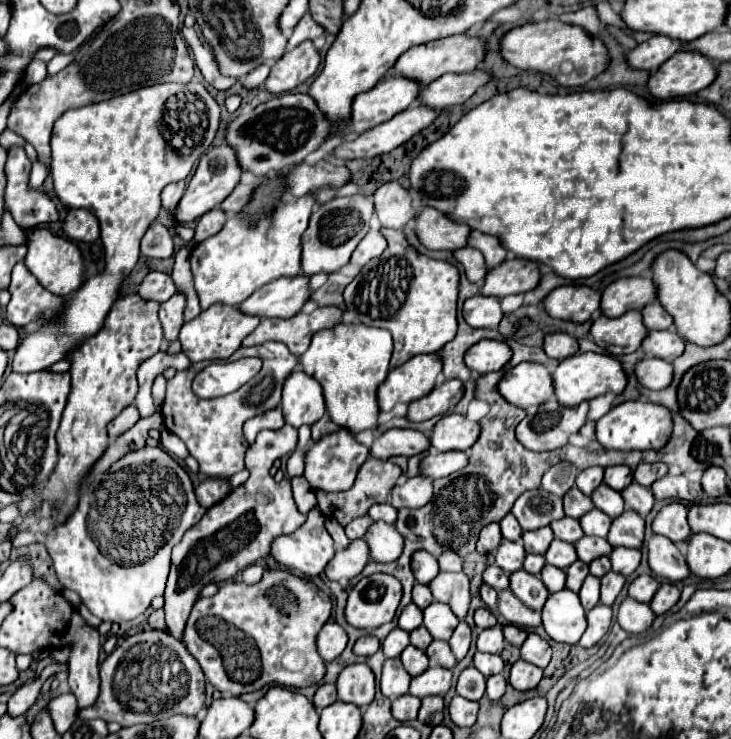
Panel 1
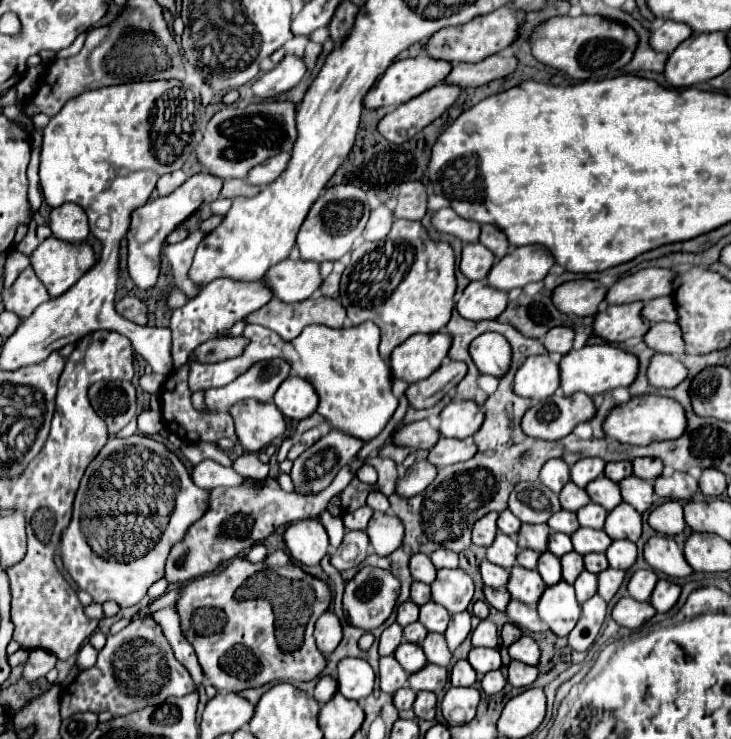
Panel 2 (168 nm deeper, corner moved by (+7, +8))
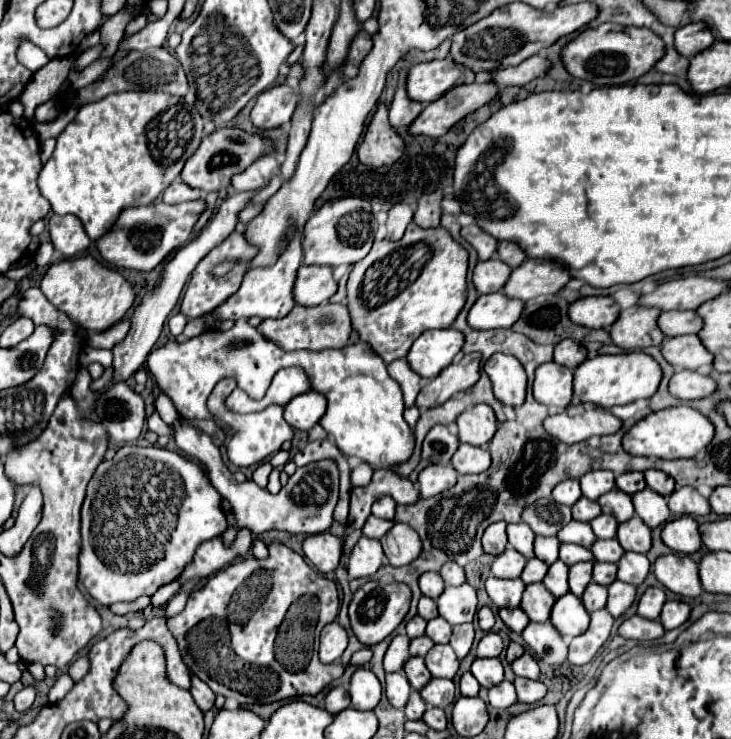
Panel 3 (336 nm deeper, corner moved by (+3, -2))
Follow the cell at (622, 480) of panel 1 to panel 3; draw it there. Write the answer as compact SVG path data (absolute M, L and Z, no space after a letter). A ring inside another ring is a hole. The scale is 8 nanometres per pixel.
M626 472L616 478L616 486L626 494L636 494L646 488L646 480L642 472Z

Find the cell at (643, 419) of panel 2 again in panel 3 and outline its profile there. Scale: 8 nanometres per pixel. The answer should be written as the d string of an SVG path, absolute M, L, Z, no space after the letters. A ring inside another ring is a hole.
M674 406L660 412L652 412L636 426L628 430L622 440L626 452L634 456L654 456L664 460L678 460L678 458L694 458L700 450L704 450L714 438L714 424L708 416L700 414L690 406Z

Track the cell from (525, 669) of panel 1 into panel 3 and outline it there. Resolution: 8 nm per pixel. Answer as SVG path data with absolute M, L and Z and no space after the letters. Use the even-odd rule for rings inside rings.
M516 678L514 680L516 686L516 694L518 694L518 702L526 702L526 704L534 704L540 702L546 696L546 686L538 680L526 680L526 678Z

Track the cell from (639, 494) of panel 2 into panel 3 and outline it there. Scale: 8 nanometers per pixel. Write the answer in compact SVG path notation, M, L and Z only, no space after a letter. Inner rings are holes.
M644 488L640 494L632 496L636 514L650 526L658 528L670 518L670 508L668 508L668 498L654 492L652 488Z

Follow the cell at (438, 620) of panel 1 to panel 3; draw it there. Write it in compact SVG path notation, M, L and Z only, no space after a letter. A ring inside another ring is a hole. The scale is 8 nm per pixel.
M438 616L438 618L428 622L426 636L432 638L436 644L448 644L450 642L450 634L452 634L452 626L444 618Z

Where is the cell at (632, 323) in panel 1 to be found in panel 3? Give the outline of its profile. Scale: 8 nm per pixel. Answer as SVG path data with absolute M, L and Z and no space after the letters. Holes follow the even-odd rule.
M632 306L622 310L618 322L612 326L610 336L616 346L626 350L642 350L648 346L660 346L664 342L664 332L658 328L658 308Z

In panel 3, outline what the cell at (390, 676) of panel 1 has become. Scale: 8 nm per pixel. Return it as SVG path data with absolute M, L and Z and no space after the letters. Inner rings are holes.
M402 672L386 674L386 696L394 708L404 708L410 692L412 692L412 686L408 684Z

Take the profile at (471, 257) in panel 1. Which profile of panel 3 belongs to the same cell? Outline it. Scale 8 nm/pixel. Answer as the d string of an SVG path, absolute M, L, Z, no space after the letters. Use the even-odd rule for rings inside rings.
M486 260L486 262L478 262L474 268L474 286L480 294L490 294L490 292L498 292L504 288L504 284L508 282L512 274L512 268L500 260Z

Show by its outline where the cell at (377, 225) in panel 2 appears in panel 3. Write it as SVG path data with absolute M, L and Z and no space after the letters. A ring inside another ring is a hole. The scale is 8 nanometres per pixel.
M400 202L400 204L392 206L390 212L388 212L388 220L386 220L388 238L390 240L400 240L404 236L406 226L412 222L412 218L414 218L414 210L408 204Z

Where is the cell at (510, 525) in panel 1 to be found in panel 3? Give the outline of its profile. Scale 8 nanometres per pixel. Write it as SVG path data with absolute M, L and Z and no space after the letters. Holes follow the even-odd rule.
M524 522L508 524L510 546L514 546L526 558L534 558L534 538L536 538L536 534L532 532L532 528L528 524L524 524Z

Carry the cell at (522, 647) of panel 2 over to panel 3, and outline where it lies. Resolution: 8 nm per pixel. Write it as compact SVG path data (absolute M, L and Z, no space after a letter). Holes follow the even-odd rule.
M526 652L524 656L520 656L518 660L512 662L512 672L514 672L516 676L530 678L530 680L538 680L538 676L540 676L538 662L536 662L536 658L534 658L532 654L528 654L528 652Z

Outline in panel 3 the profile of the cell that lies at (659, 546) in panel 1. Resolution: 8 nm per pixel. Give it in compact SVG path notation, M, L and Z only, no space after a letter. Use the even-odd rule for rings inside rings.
M680 554L660 556L652 572L664 588L668 588L678 596L696 598L702 592L702 584L698 578L698 564L688 556Z

